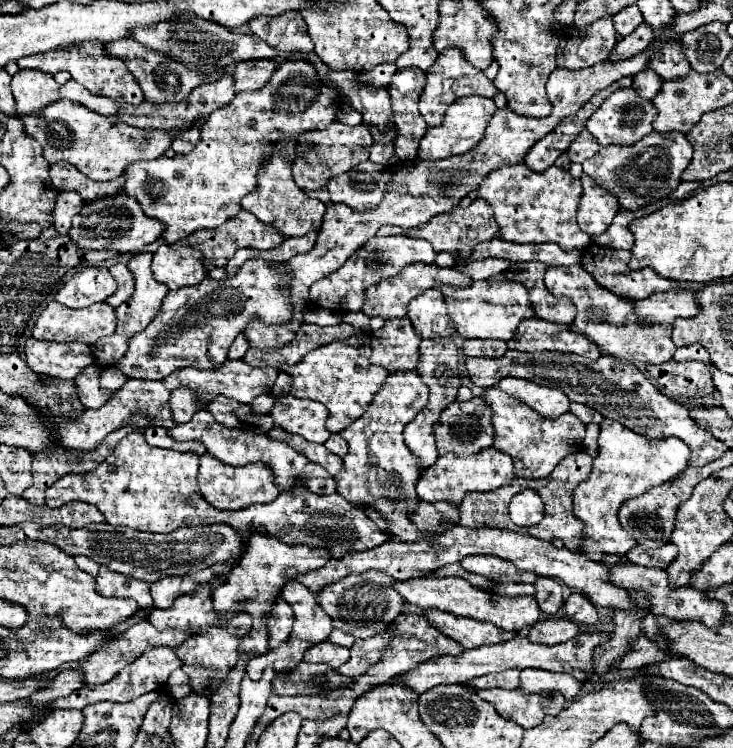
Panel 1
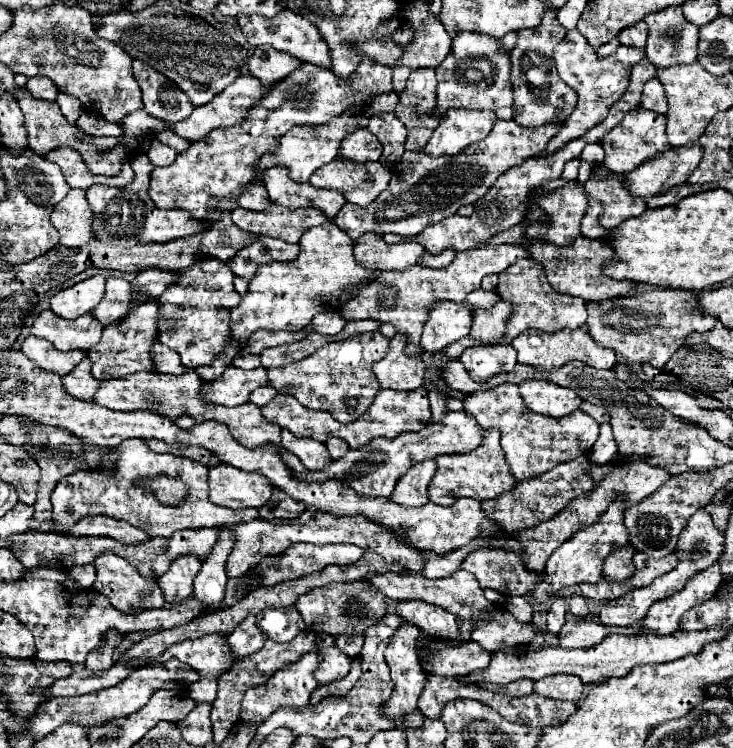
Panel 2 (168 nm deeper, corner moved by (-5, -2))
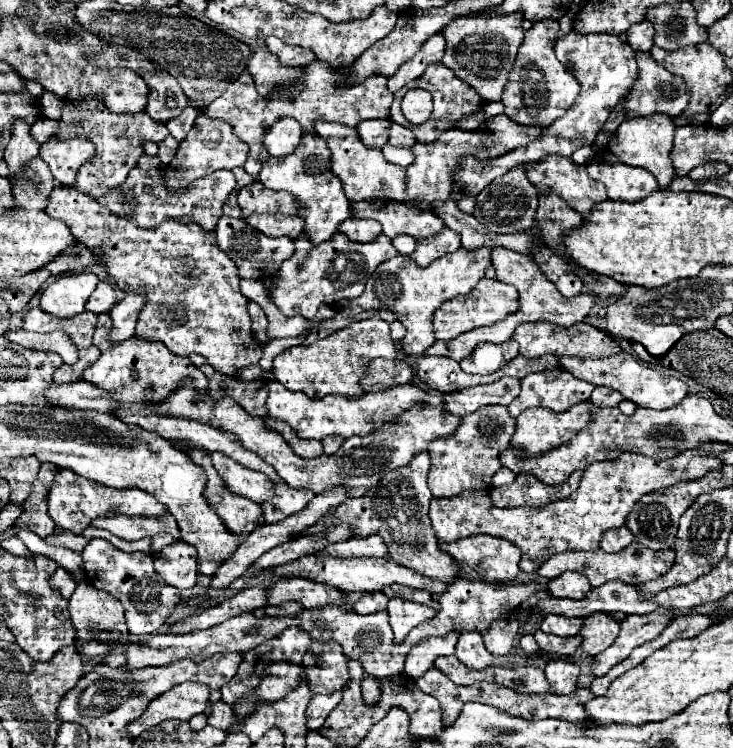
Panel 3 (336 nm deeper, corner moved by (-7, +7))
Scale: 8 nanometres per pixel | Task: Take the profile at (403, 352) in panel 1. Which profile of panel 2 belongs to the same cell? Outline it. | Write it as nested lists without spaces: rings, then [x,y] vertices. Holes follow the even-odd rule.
[[[394,335],[390,339],[388,355],[374,363],[372,373],[376,375],[380,389],[394,389],[394,391],[412,391],[422,385],[426,365],[422,357],[408,357],[406,351],[406,337]]]

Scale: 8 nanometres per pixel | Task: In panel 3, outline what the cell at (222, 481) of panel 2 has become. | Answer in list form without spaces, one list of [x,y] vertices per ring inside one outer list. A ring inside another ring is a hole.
[[[218,452],[212,454],[212,462],[214,462],[216,472],[222,476],[226,488],[232,494],[250,498],[258,504],[262,504],[274,496],[274,484],[266,474],[244,468],[238,462],[234,462],[232,458],[218,454]]]

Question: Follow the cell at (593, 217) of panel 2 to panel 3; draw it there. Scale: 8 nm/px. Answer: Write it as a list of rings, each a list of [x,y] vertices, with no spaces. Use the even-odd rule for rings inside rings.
[[[550,156],[544,158],[540,162],[528,164],[526,174],[530,178],[530,182],[538,188],[538,192],[546,192],[546,188],[552,188],[562,200],[568,202],[570,208],[574,208],[576,212],[580,212],[584,218],[588,218],[592,214],[592,208],[604,200],[608,200],[606,188],[602,182],[596,182],[588,176],[586,166],[580,166],[576,162],[572,162],[572,158],[562,158],[562,156]]]

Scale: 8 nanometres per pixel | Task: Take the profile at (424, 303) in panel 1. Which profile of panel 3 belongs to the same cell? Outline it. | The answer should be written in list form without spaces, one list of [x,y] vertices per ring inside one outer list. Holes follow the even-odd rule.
[[[482,278],[472,292],[468,292],[466,296],[452,298],[436,310],[436,314],[434,314],[434,336],[438,340],[452,340],[466,330],[472,330],[478,326],[490,326],[490,324],[502,320],[506,314],[510,314],[516,308],[518,308],[518,292],[514,290],[514,286],[504,284],[500,280]]]

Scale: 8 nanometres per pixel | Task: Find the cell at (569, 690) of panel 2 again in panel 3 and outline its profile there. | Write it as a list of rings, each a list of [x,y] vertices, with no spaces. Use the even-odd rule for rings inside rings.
[[[552,660],[544,668],[546,680],[550,684],[552,694],[570,694],[576,690],[578,684],[578,664],[566,660]]]

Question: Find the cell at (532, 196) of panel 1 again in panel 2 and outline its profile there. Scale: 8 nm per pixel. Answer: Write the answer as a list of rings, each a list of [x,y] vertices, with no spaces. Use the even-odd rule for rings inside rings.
[[[568,181],[554,193],[530,197],[530,203],[538,203],[544,209],[546,217],[550,217],[550,223],[528,225],[528,239],[544,239],[564,247],[580,237],[580,219],[588,209],[588,199],[582,183]]]

